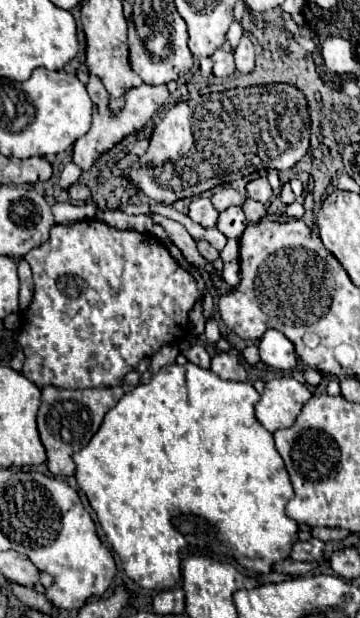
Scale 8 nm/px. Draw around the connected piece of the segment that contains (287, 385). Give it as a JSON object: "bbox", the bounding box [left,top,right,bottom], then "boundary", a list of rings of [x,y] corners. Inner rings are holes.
{"bbox":[255,378,311,432],"boundary":[[[295,378],[271,380],[255,406],[255,416],[269,432],[289,428],[311,396],[311,390]]]}

